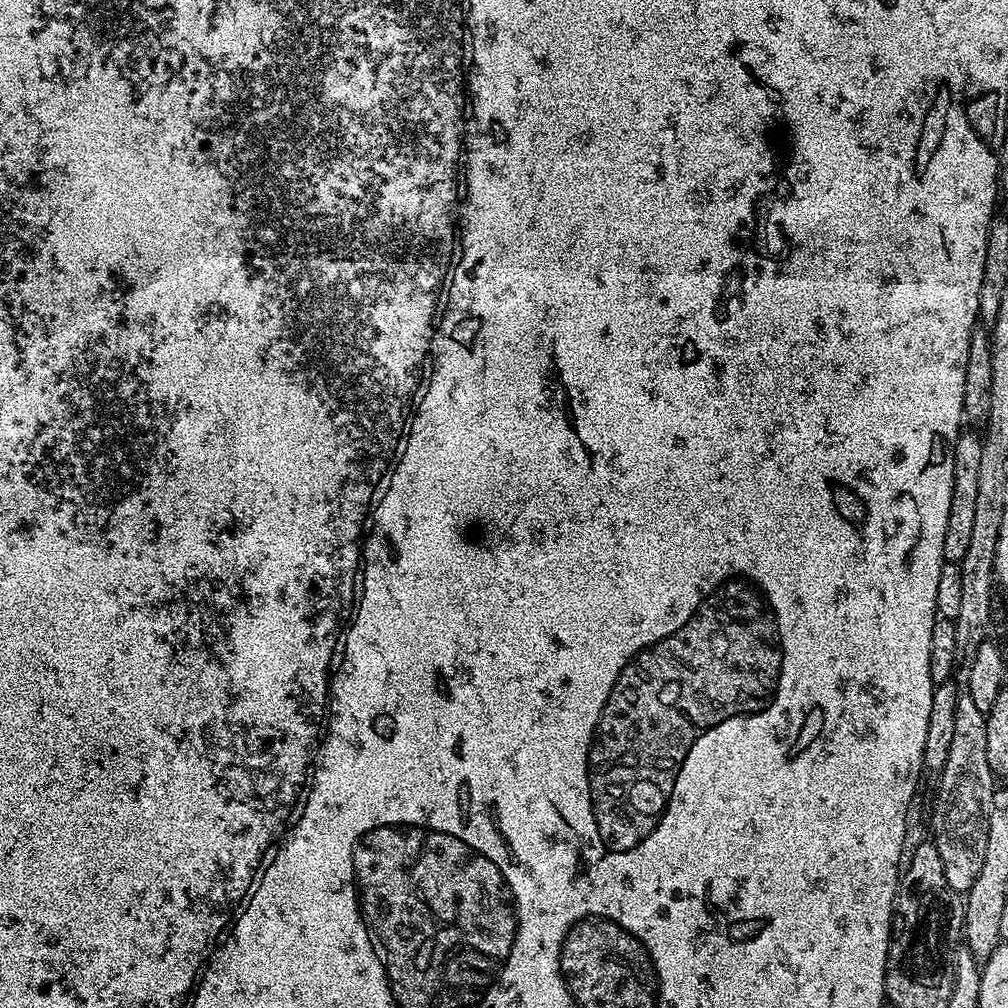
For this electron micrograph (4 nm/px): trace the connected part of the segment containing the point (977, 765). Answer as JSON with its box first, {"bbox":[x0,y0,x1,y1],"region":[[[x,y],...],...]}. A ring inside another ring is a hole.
{"bbox":[932,690,994,894],"region":[[[961,690],[958,694],[958,714],[954,714],[954,738],[950,741],[950,754],[946,754],[946,766],[939,769],[940,785],[937,786],[936,801],[932,804],[932,843],[938,850],[938,855],[942,857],[942,870],[946,870],[946,882],[950,882],[950,886],[955,892],[966,894],[970,890],[970,886],[974,886],[974,882],[978,879],[978,873],[982,871],[982,861],[986,859],[986,837],[990,834],[990,806],[992,805],[992,795],[994,794],[994,778],[990,770],[990,762],[986,762],[986,714],[982,710],[978,710],[978,706],[974,706],[970,694],[966,690]]]}

